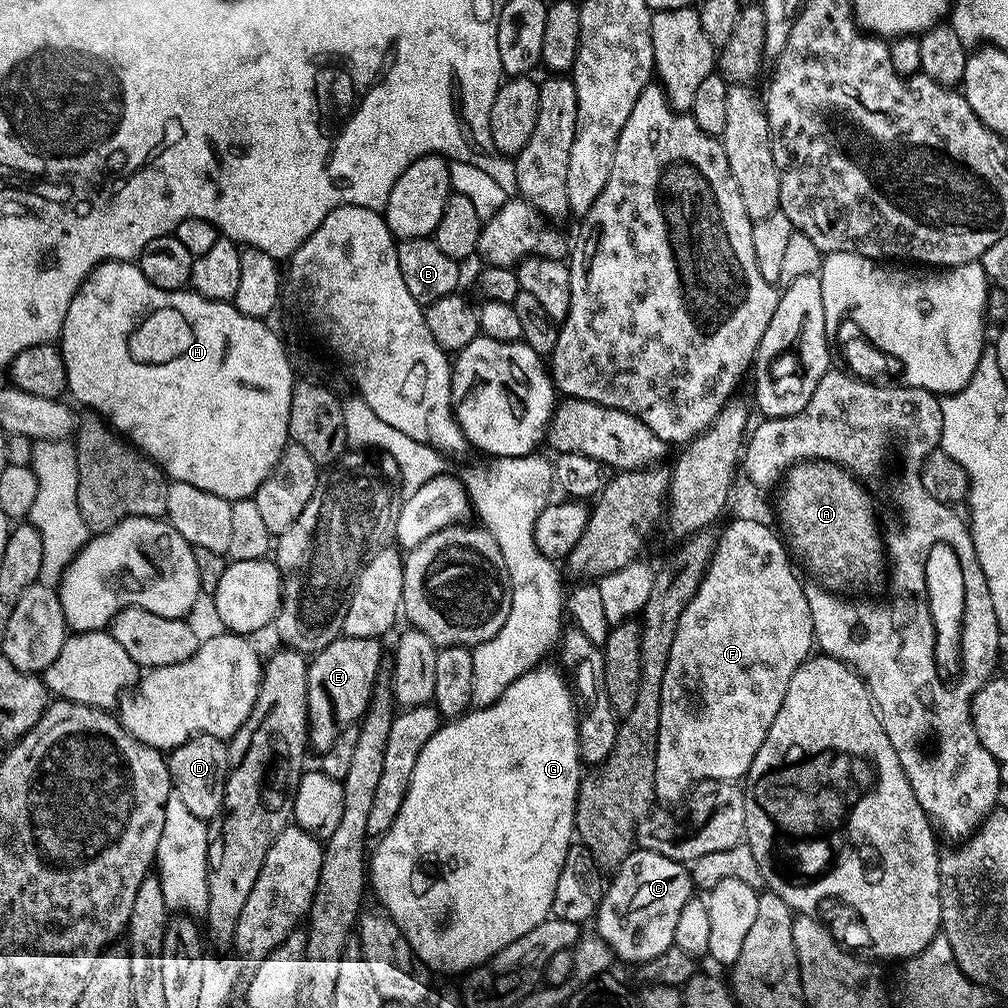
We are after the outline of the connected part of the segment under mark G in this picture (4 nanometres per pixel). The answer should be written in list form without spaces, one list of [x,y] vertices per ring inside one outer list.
[[[544,662],[522,674],[522,678],[515,680],[490,706],[469,710],[451,722],[441,723],[430,742],[422,746],[422,754],[418,754],[418,762],[414,762],[414,774],[406,790],[402,810],[398,810],[394,826],[390,826],[390,830],[386,830],[386,834],[375,841],[376,849],[375,844],[371,849],[370,892],[371,895],[372,892],[376,895],[377,902],[381,904],[377,905],[402,930],[416,957],[433,973],[467,974],[479,964],[487,962],[494,954],[498,954],[498,950],[510,946],[510,942],[522,938],[522,934],[530,934],[534,926],[549,919],[556,897],[558,874],[562,874],[562,862],[566,862],[566,854],[574,843],[576,799],[582,779],[579,733],[576,701],[569,681],[559,667],[551,668],[548,662]]]

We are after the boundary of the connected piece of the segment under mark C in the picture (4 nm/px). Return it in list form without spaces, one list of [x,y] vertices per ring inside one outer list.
[[[633,850],[612,877],[607,881],[604,896],[600,899],[600,909],[594,917],[595,935],[608,943],[617,961],[629,960],[633,966],[639,966],[648,960],[658,958],[662,950],[673,947],[672,939],[674,926],[678,926],[678,914],[682,914],[682,906],[686,906],[686,902],[693,899],[691,871],[681,861],[671,860],[657,852]]]

